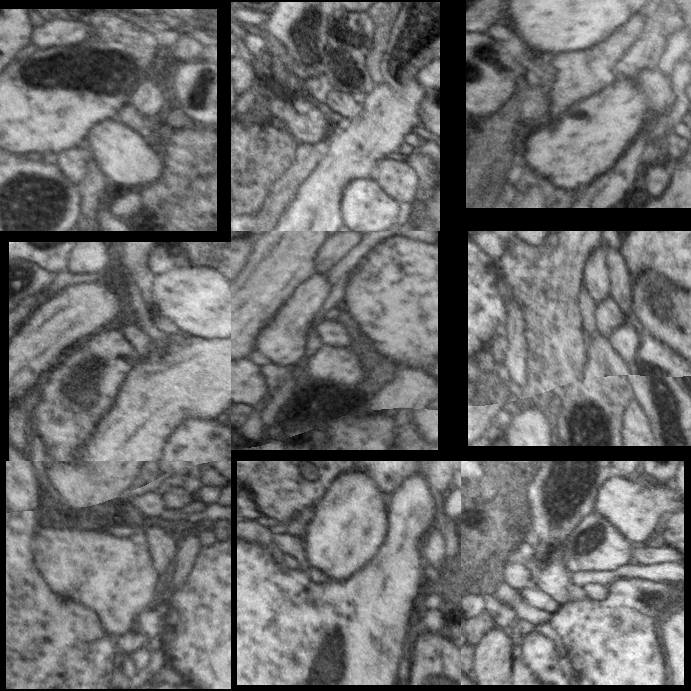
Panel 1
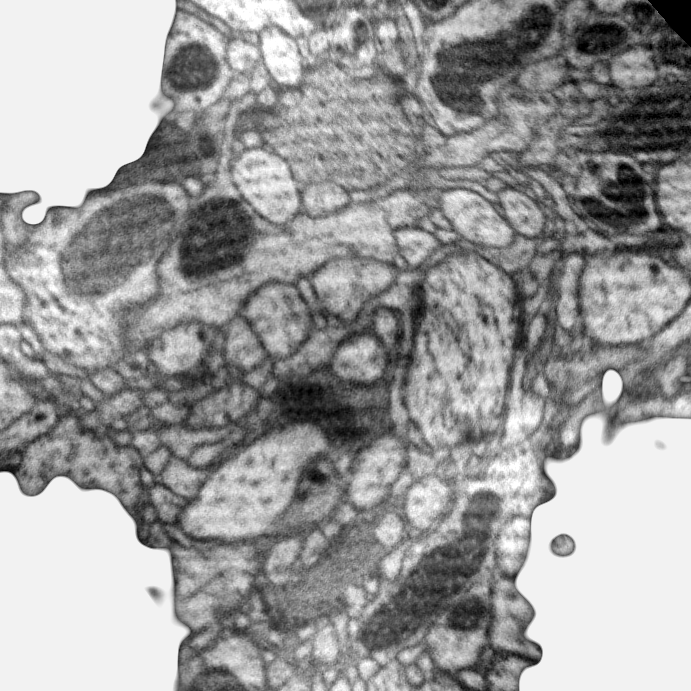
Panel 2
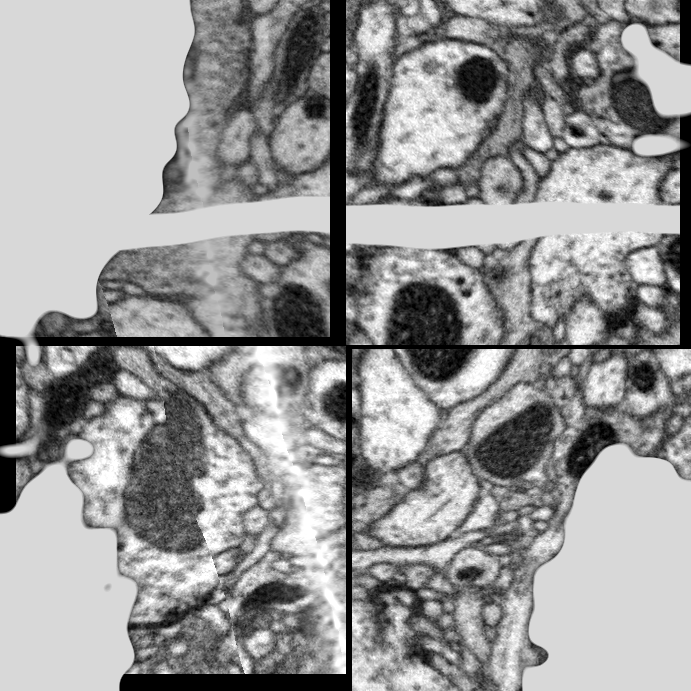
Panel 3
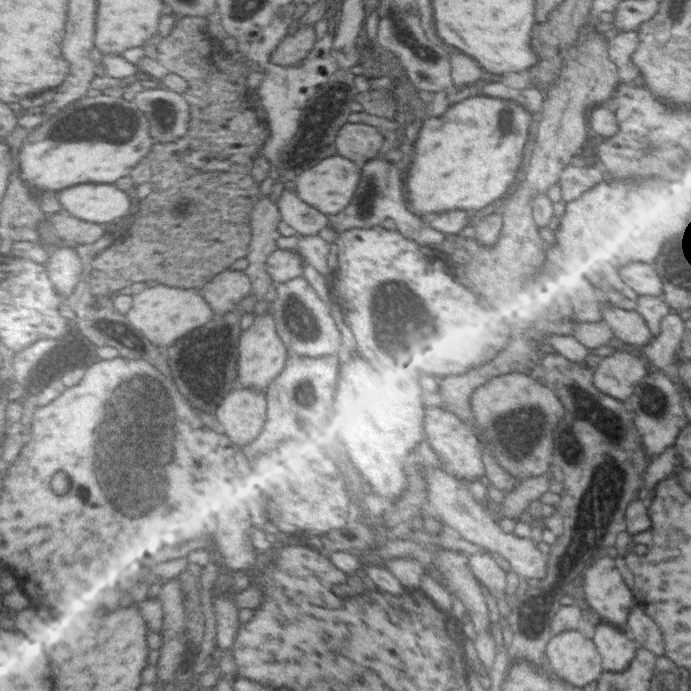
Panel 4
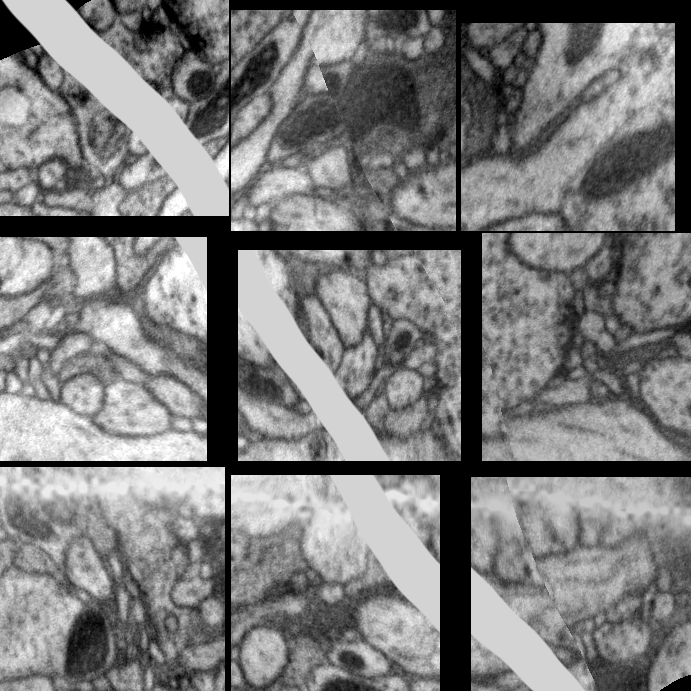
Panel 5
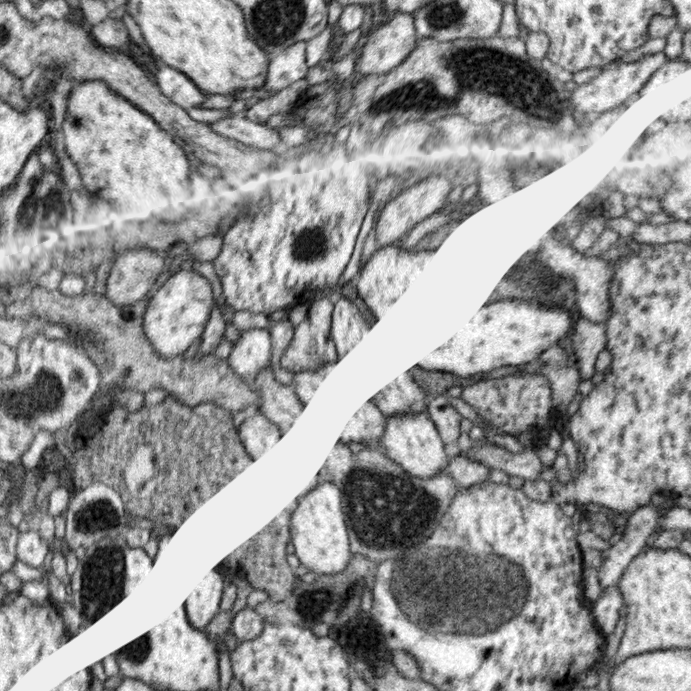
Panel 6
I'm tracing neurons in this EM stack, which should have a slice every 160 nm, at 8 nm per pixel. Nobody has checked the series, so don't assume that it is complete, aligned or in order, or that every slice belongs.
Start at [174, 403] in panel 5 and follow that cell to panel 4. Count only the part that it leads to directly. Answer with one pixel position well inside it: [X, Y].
[283, 264]

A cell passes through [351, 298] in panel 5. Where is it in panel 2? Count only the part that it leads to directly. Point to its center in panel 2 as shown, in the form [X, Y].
[362, 357]

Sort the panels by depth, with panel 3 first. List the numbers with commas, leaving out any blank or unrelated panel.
3, 4, 6, 2, 1, 5

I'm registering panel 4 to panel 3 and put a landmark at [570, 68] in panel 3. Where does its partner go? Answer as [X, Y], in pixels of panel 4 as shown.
[585, 118]

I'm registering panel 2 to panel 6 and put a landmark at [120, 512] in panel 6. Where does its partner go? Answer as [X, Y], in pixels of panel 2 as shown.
[345, 58]

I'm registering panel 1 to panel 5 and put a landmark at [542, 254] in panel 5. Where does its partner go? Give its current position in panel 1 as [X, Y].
[323, 522]

